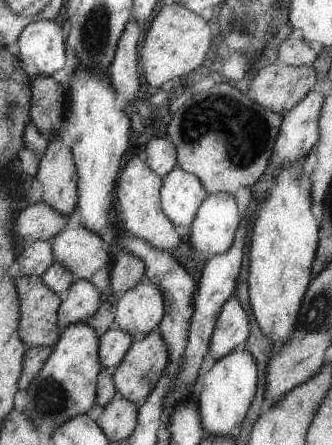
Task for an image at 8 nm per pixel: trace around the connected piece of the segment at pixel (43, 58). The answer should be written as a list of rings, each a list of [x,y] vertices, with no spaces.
[[[40,20],[28,23],[19,39],[19,56],[26,64],[27,68],[36,66],[38,73],[42,76],[51,76],[52,73],[60,71],[66,67],[66,37],[62,35],[62,27],[54,20]]]

